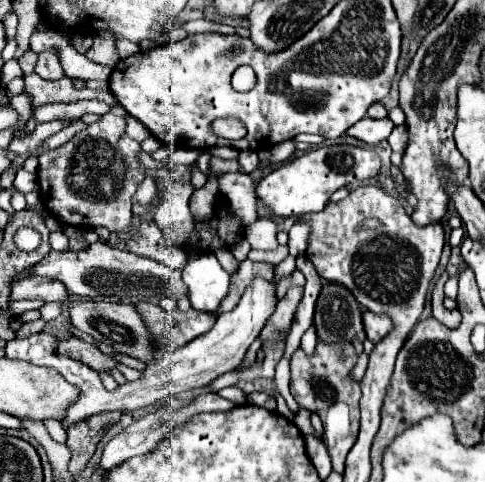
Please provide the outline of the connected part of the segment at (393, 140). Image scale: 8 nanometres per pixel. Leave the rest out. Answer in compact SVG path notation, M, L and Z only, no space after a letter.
M397 126L387 140L389 140L393 152L403 152L405 146L407 146L407 128L405 126Z

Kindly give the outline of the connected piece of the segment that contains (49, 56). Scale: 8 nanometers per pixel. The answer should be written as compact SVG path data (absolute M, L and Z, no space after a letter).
M41 52L39 62L35 66L35 74L39 74L45 80L61 80L63 68L59 64L59 58L55 52Z

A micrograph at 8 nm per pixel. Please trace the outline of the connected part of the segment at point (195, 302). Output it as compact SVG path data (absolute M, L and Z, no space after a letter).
M201 254L183 270L183 280L189 286L191 306L199 312L219 312L219 302L229 290L229 274L221 268L215 254Z

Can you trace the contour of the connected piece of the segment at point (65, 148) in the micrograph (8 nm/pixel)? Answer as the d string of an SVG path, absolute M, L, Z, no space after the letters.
M105 114L99 122L79 132L71 142L41 154L39 158L39 192L49 212L71 226L107 226L121 234L131 230L131 196L145 178L139 162L139 142L125 134L125 120Z

